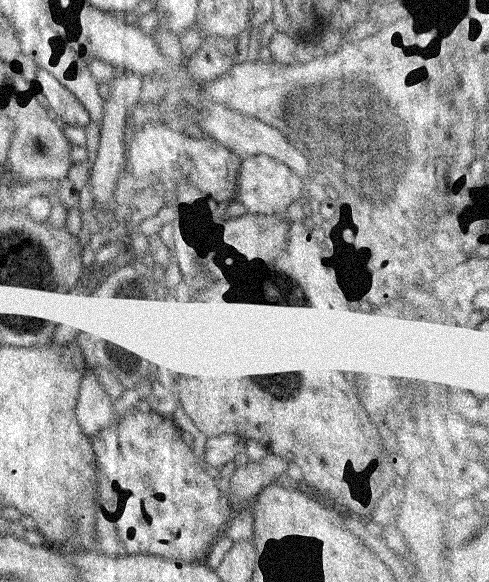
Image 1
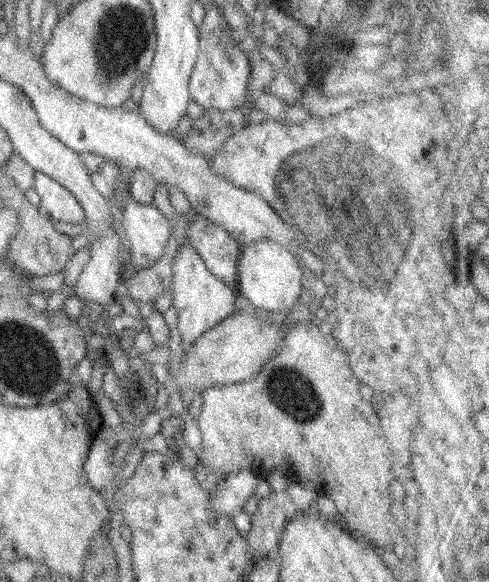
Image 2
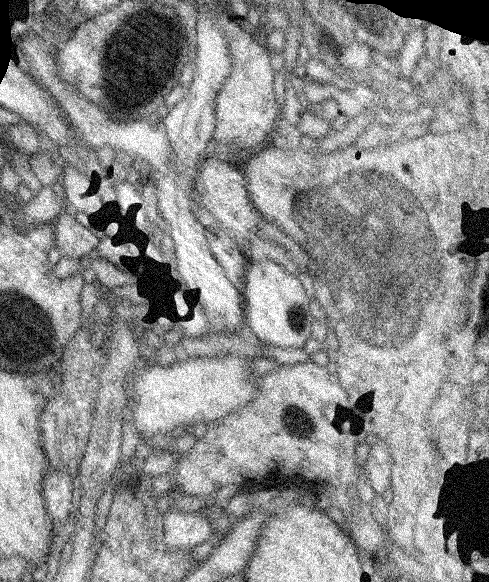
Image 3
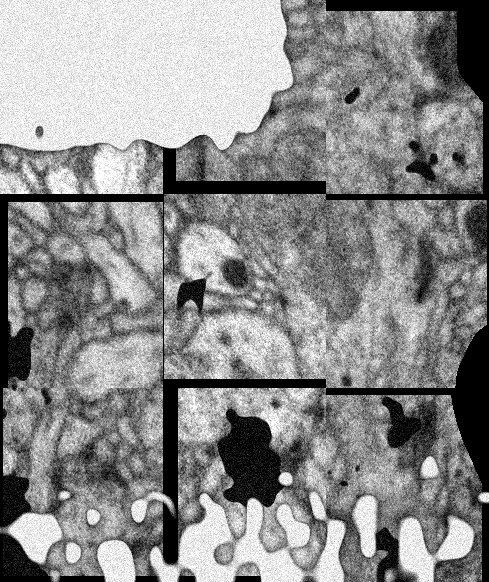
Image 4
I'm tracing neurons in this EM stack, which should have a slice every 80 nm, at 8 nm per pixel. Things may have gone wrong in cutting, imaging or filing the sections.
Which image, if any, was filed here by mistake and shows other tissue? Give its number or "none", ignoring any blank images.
none

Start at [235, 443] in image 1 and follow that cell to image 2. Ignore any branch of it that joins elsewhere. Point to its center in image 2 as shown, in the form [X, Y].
[230, 495]

